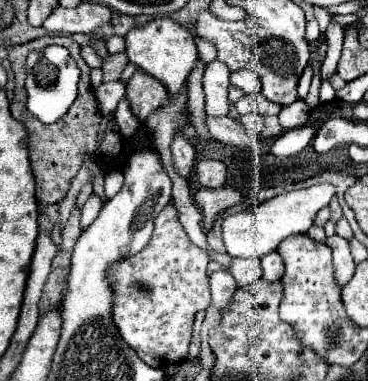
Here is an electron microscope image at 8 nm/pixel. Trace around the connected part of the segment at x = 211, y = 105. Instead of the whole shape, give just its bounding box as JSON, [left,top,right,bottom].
[203,60,229,116]

